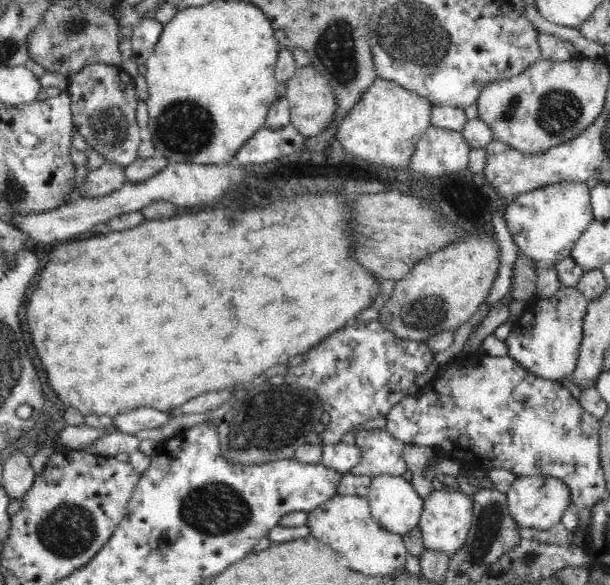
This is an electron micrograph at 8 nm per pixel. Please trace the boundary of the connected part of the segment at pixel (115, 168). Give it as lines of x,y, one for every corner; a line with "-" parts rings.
105,161
99,168
92,170
81,186
83,197
100,197
108,195
127,183
125,167
117,162

